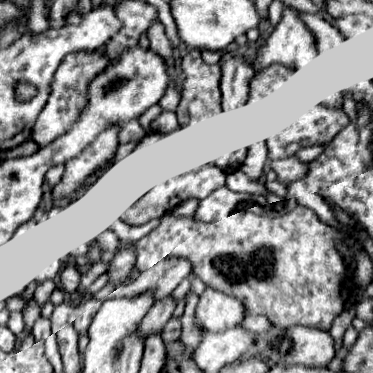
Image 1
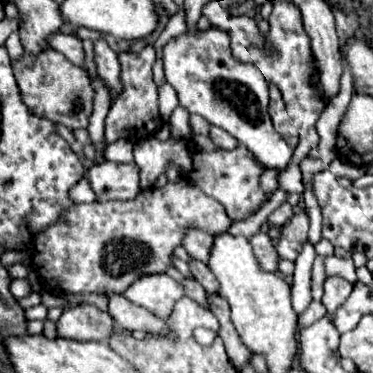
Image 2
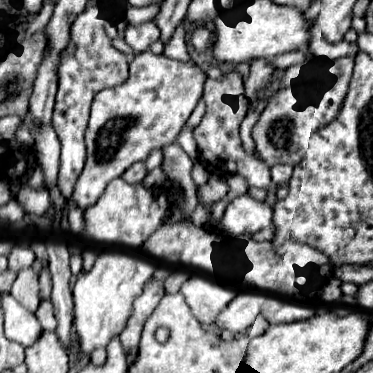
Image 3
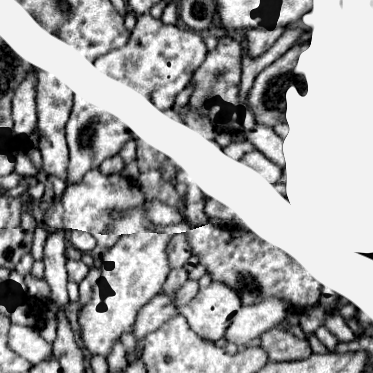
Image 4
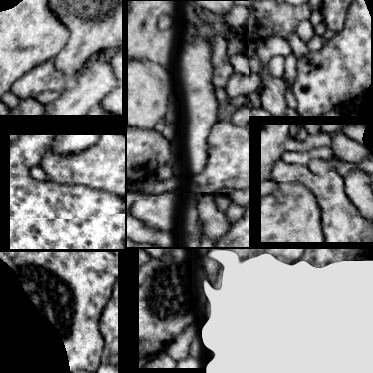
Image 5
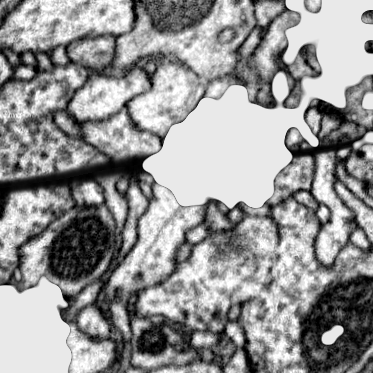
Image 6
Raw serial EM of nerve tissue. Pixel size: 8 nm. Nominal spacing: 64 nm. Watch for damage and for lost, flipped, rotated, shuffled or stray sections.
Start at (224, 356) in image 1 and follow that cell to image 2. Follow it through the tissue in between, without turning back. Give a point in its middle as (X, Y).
(132, 317)

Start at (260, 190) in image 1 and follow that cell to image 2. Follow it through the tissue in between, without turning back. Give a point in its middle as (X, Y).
(121, 152)

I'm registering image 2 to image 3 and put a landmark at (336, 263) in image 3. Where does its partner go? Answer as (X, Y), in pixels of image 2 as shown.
(28, 250)

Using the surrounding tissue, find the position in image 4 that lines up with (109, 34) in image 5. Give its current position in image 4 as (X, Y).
(218, 359)

